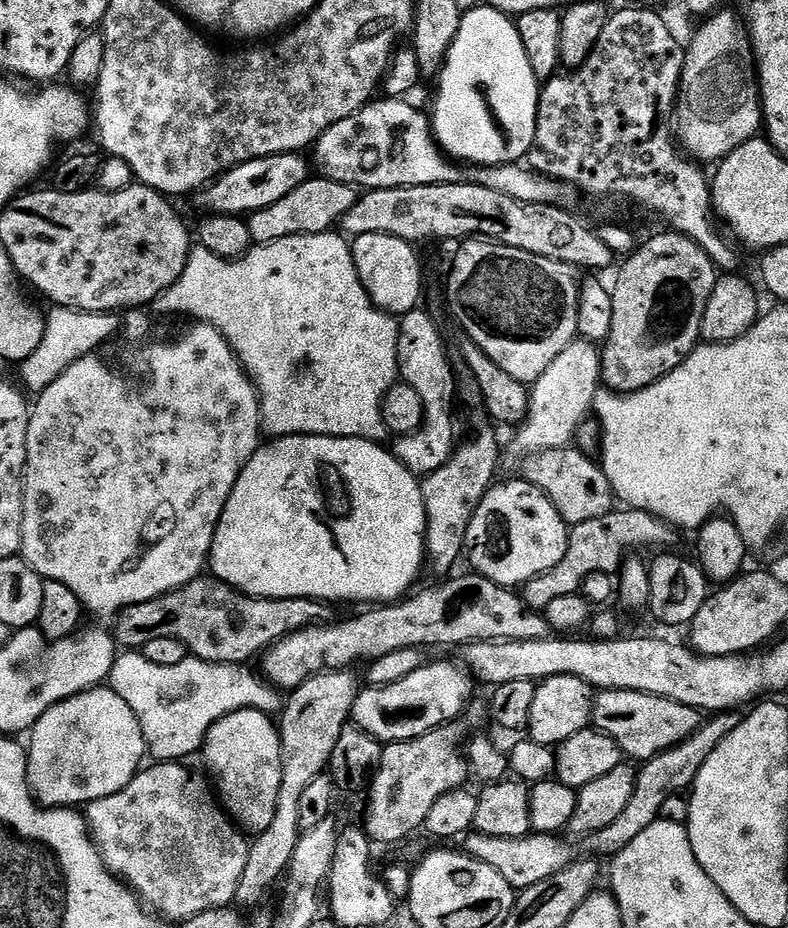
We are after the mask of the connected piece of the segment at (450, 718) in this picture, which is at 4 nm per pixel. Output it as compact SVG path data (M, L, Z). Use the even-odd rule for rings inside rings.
M440 660L431 664L414 670L414 674L402 678L402 682L394 682L390 686L361 687L352 707L351 723L387 746L417 740L427 732L435 732L456 722L472 696L473 677L467 667L459 663Z

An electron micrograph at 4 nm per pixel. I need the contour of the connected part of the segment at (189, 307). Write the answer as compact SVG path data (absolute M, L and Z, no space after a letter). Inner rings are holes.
M333 230L322 234L292 235L290 238L278 238L278 242L260 244L249 248L245 256L237 260L223 260L210 250L196 246L188 255L186 270L182 270L182 278L170 286L152 303L151 311L161 312L168 316L193 316L193 321L214 326L230 342L234 354L240 360L244 371L252 377L252 382L260 393L260 422L263 431L269 437L281 436L345 436L346 438L362 438L384 442L390 433L382 418L382 402L386 394L393 391L398 380L400 363L398 362L398 338L400 325L397 317L390 316L381 308L375 308L371 298L366 294L362 282L358 278L358 270L352 261L352 245L339 231Z

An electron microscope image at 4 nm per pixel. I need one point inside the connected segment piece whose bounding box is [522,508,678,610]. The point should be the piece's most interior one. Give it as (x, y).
(600, 544)

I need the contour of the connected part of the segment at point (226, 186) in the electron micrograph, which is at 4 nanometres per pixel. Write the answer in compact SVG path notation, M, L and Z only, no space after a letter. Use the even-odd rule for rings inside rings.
M283 152L281 156L258 158L231 168L223 176L217 176L211 184L207 185L203 193L207 211L218 216L244 218L258 210L266 210L266 206L274 206L274 202L286 198L290 190L298 190L302 182L310 179L310 164L309 161L307 164L304 158L303 155L295 152Z

